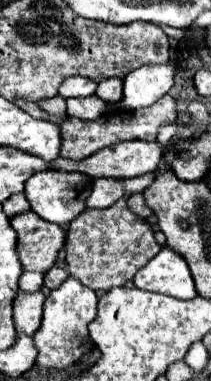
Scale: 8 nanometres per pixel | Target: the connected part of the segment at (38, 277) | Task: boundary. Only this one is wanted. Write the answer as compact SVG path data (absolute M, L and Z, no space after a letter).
M24 271L20 277L20 287L18 293L36 293L44 285L44 273Z

